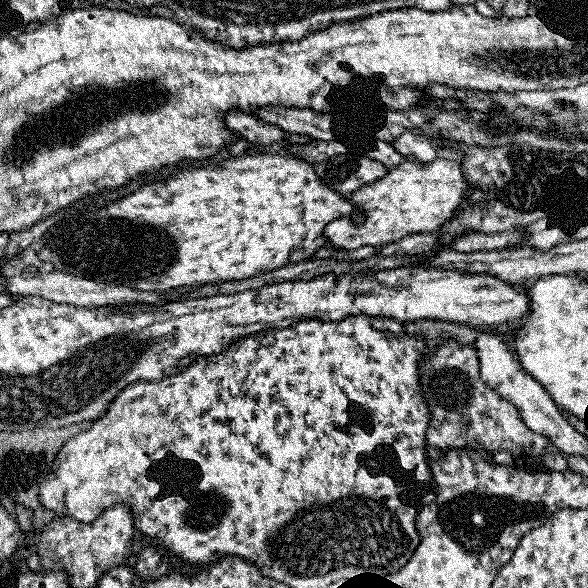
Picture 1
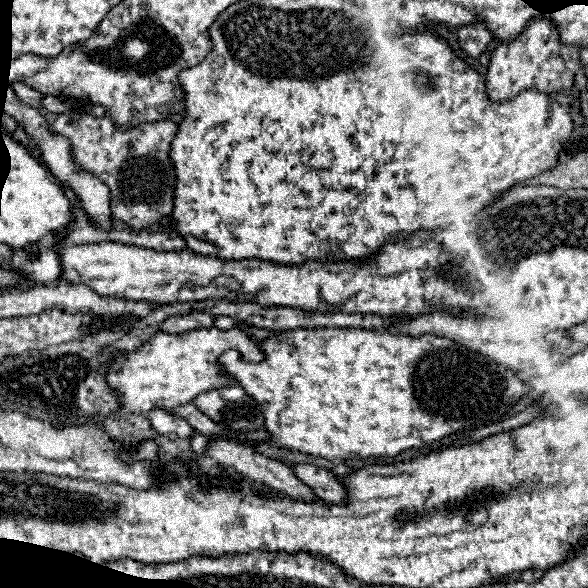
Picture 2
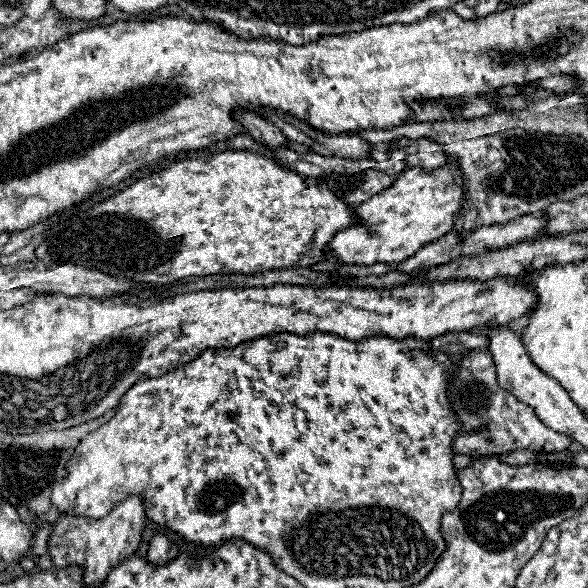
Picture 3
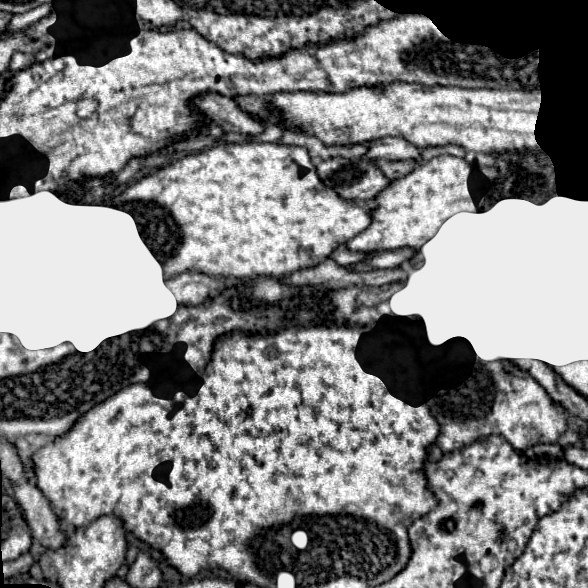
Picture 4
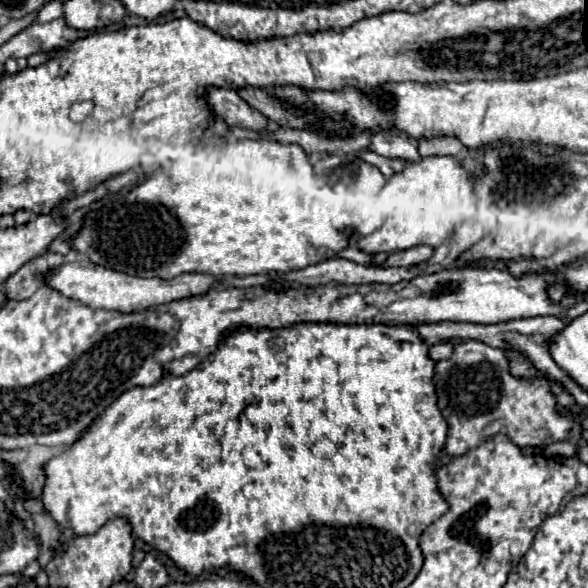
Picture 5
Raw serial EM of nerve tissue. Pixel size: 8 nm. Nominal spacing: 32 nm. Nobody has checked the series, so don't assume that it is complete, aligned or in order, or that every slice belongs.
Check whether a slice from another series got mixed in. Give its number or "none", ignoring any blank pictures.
none

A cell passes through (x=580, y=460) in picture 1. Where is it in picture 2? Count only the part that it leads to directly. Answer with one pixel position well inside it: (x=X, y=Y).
(x=32, y=97)

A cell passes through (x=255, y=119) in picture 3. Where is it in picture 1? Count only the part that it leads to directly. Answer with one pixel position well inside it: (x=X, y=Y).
(x=252, y=129)

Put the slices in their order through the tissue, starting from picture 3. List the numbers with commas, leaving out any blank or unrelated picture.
3, 1, 2, 5, 4

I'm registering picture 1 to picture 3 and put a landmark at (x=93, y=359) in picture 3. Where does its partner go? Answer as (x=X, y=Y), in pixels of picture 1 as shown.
(x=87, y=359)

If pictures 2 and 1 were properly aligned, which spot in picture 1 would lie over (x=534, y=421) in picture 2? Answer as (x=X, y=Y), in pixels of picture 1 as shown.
(x=31, y=225)

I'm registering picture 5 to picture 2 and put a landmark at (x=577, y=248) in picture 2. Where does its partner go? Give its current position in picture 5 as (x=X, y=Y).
(x=13, y=388)

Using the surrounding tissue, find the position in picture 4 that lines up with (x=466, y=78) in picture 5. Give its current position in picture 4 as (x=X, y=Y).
(x=474, y=84)

